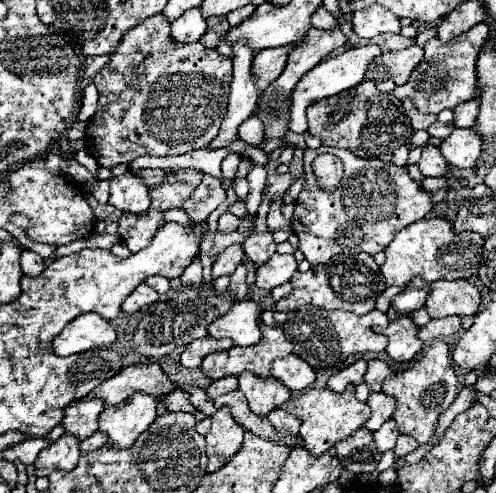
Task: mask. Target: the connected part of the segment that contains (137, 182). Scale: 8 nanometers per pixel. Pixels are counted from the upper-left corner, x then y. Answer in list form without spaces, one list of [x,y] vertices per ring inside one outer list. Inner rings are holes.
[[[128,170],[120,176],[114,176],[110,182],[110,204],[118,210],[142,214],[150,208],[150,188],[144,184],[144,180]]]

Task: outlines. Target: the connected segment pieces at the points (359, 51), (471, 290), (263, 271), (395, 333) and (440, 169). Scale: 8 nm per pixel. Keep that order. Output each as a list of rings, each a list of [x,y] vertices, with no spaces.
[[[368,44],[368,46],[360,46],[360,48],[350,48],[326,62],[320,62],[318,66],[314,66],[312,70],[308,70],[300,82],[296,84],[296,88],[292,90],[292,106],[290,106],[290,120],[288,120],[288,128],[292,132],[306,132],[308,124],[306,124],[306,108],[312,106],[314,102],[320,102],[324,98],[330,98],[334,94],[340,94],[342,90],[348,90],[356,84],[360,84],[364,80],[364,72],[368,68],[368,64],[372,62],[372,58],[376,58],[382,50],[376,44]]]
[[[438,280],[430,284],[426,310],[430,318],[444,318],[450,314],[474,316],[480,308],[480,292],[468,280]]]
[[[276,252],[264,266],[256,270],[256,286],[262,290],[272,290],[274,286],[288,282],[296,270],[298,270],[298,262],[294,254]]]
[[[398,316],[388,328],[384,328],[382,334],[388,338],[386,352],[394,362],[410,362],[422,350],[416,332],[418,328],[412,324],[410,316]]]
[[[430,144],[424,146],[422,158],[420,158],[418,166],[420,166],[420,172],[424,176],[434,176],[434,178],[436,176],[444,176],[446,174],[446,168],[448,168],[446,160],[440,158],[440,150],[436,146],[430,146]]]

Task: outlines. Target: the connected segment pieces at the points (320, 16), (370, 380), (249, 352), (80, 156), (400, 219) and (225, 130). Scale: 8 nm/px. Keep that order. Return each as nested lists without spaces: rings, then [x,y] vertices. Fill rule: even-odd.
[[[320,6],[312,16],[312,26],[314,28],[332,28],[332,24],[336,24],[336,18],[324,6]]]
[[[370,360],[368,362],[368,372],[364,376],[364,382],[368,384],[368,388],[372,392],[380,392],[382,380],[386,380],[392,374],[394,374],[394,370],[386,362],[382,362],[382,360]]]
[[[263,322],[260,327],[262,340],[258,344],[248,348],[232,346],[228,352],[208,354],[202,362],[202,372],[210,380],[218,380],[222,376],[240,376],[244,370],[250,370],[262,378],[270,376],[272,362],[288,356],[292,352],[292,344],[286,340],[282,330],[268,328]]]
[[[81,149],[76,152],[75,160],[85,166],[94,177],[98,172],[99,164],[96,159],[86,149]]]
[[[320,146],[320,148],[309,149],[306,148],[303,153],[303,169],[306,172],[306,186],[302,188],[302,192],[300,192],[300,196],[298,196],[298,200],[296,200],[296,208],[294,208],[294,216],[292,216],[292,230],[296,232],[296,236],[298,236],[298,240],[300,240],[300,250],[304,252],[304,258],[312,264],[312,266],[318,266],[318,264],[326,264],[332,256],[336,256],[336,254],[360,254],[360,252],[368,252],[368,254],[376,254],[376,252],[382,252],[392,240],[394,240],[394,236],[402,230],[402,228],[406,228],[406,226],[410,226],[410,224],[414,224],[414,222],[418,222],[418,220],[422,220],[430,210],[432,210],[432,202],[430,202],[430,194],[426,194],[410,176],[408,176],[408,170],[406,168],[398,168],[398,166],[394,166],[394,164],[384,164],[384,162],[380,162],[380,160],[376,160],[376,158],[358,158],[358,156],[354,156],[350,150],[328,147],[328,146]],[[320,154],[331,154],[334,156],[338,156],[342,162],[344,162],[344,178],[346,178],[346,186],[340,186],[340,188],[336,188],[334,192],[326,192],[326,190],[322,190],[320,186],[318,186],[318,180],[316,180],[316,176],[314,176],[314,172],[310,167],[314,159]]]
[[[240,38],[232,44],[234,50],[234,76],[230,84],[230,96],[228,96],[228,112],[222,120],[222,128],[218,136],[212,140],[208,148],[224,148],[232,140],[236,140],[238,126],[250,118],[252,110],[256,108],[258,102],[258,88],[256,88],[256,76],[252,74],[252,60],[254,60],[254,50],[248,46],[248,40]]]

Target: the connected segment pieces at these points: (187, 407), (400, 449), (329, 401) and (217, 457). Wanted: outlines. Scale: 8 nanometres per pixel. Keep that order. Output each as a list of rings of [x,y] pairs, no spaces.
[[[176,388],[174,392],[170,392],[170,396],[164,402],[166,402],[166,408],[170,412],[190,412],[190,414],[196,414],[198,412],[192,406],[192,402],[190,402],[190,394],[184,392],[184,390],[180,390],[180,388]]]
[[[402,434],[402,436],[398,438],[396,448],[394,448],[394,456],[396,456],[396,458],[402,458],[402,456],[406,456],[408,452],[412,452],[412,450],[416,450],[416,448],[418,448],[418,442],[416,442],[414,438]]]
[[[348,384],[344,392],[332,392],[330,388],[310,388],[306,392],[302,392],[300,396],[288,400],[284,404],[284,408],[302,420],[300,426],[300,436],[304,440],[304,448],[312,454],[312,456],[320,456],[324,452],[328,452],[336,442],[340,442],[342,438],[348,438],[352,432],[356,432],[358,428],[364,426],[364,422],[370,418],[370,408],[368,404],[362,404],[356,400],[354,394],[354,386]]]
[[[222,406],[212,416],[212,428],[206,434],[208,472],[220,470],[238,450],[244,438],[244,428],[232,418],[230,408]]]

